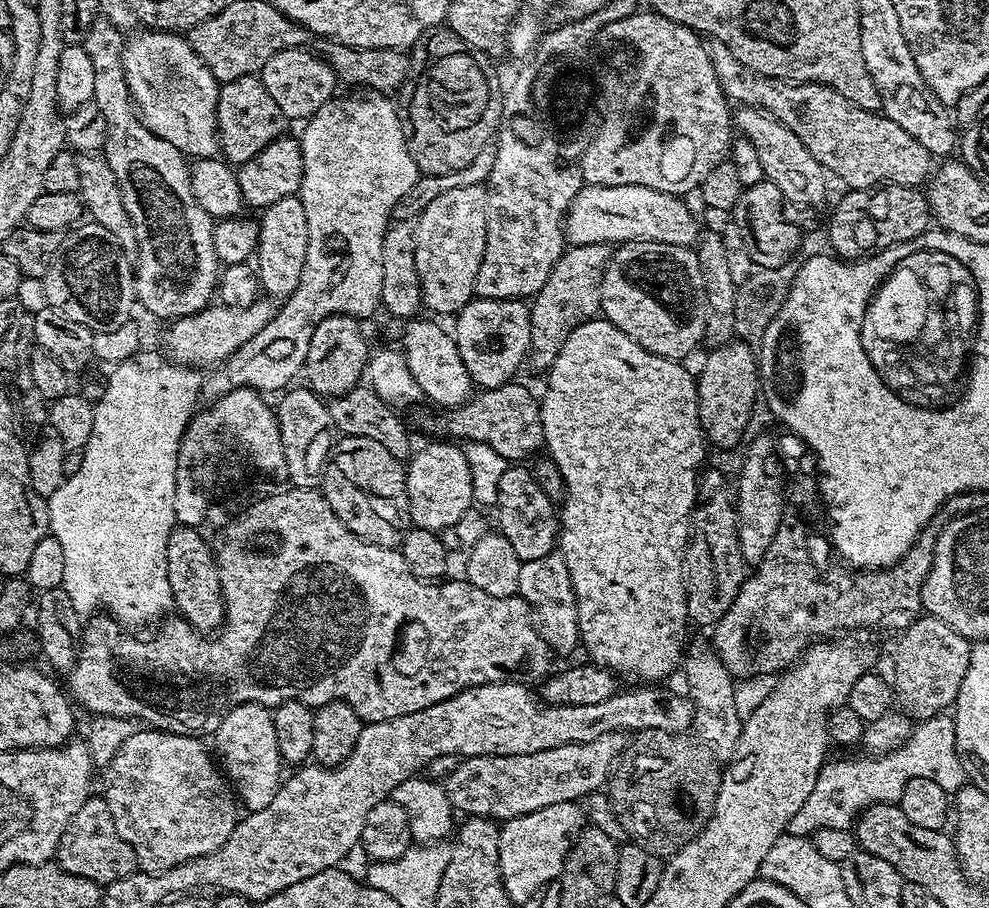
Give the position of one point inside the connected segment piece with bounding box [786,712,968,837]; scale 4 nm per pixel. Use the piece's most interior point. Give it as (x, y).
(844, 788)

